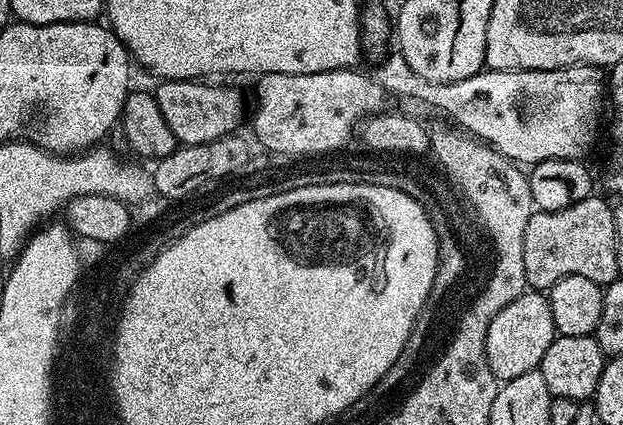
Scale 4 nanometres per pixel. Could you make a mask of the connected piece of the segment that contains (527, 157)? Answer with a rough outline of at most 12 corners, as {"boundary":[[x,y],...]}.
{"boundary":[[589,64],[419,77],[372,72],[519,165],[578,159],[605,75]]}

